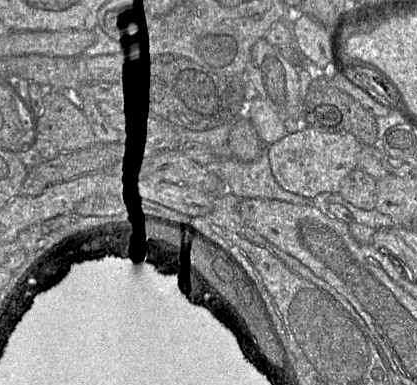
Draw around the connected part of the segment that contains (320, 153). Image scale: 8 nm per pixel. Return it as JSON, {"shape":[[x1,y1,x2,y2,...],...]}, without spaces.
{"shape":[[306,126,295,133,286,133,277,142,268,145,272,173,286,190,312,200,330,193,338,193,342,180,357,168,357,154,363,149,352,134,321,132]]}

